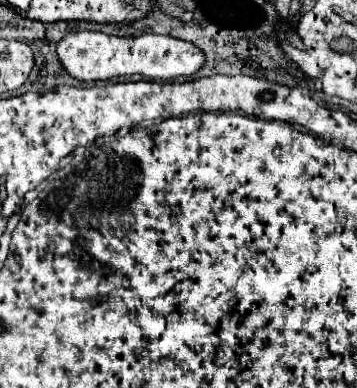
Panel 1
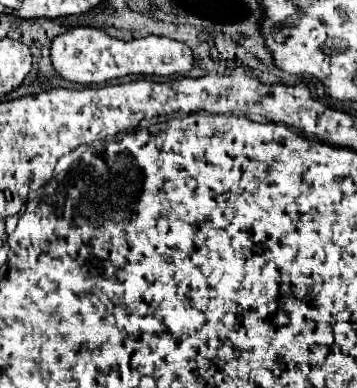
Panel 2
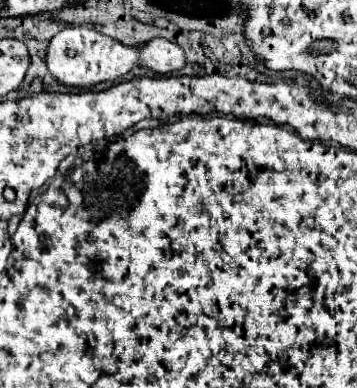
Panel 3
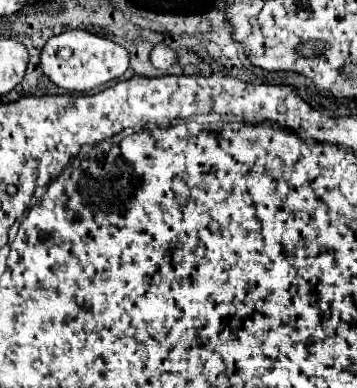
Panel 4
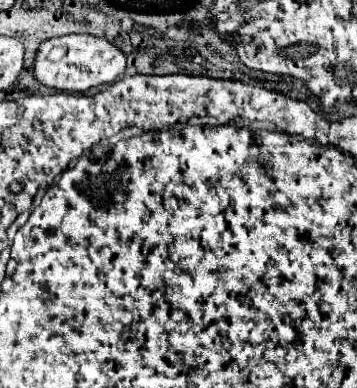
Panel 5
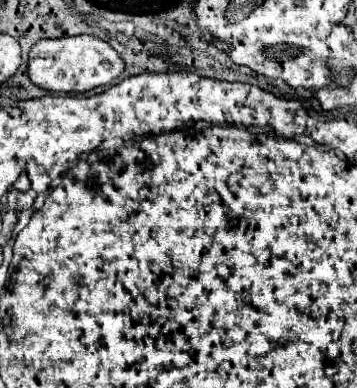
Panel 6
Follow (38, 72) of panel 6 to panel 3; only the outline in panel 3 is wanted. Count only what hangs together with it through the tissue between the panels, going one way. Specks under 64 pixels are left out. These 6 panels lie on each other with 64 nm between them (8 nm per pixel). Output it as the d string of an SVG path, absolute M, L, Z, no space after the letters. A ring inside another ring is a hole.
M88 26L78 28L64 28L58 32L46 50L46 64L48 70L54 74L56 80L68 86L94 86L100 82L112 82L134 68L148 68L156 74L172 74L186 66L184 50L166 38L152 38L142 46L124 46L122 42L104 36Z

